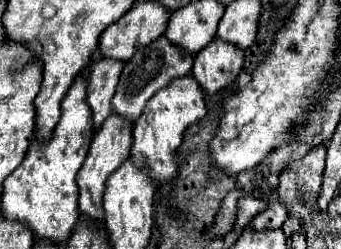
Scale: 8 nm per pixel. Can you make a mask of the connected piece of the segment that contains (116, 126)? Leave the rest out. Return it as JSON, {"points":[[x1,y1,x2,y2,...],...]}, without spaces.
{"points":[[112,113,104,125,100,127,100,131,94,133,94,139,90,143,90,151,88,157,76,177,76,183,80,187,80,213,88,219,94,219,96,225,102,227,104,223,104,207,102,207,102,197,104,197,104,189,106,189,106,181,108,177,130,157,130,145,132,145,132,125,128,125,128,121,124,123,124,119,116,113]]}

